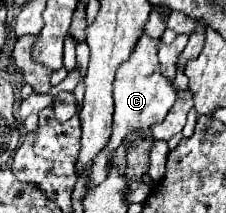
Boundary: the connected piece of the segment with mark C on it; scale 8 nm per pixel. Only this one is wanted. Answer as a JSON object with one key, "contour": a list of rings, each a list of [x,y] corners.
{"contour":[[[143,35],[139,39],[135,51],[131,53],[131,57],[117,69],[117,77],[113,81],[113,99],[115,99],[113,133],[107,143],[107,149],[103,149],[103,151],[99,151],[99,155],[95,155],[95,161],[91,167],[91,185],[103,183],[103,177],[107,177],[107,167],[113,159],[113,151],[125,141],[125,147],[127,147],[127,193],[123,197],[129,195],[129,191],[131,191],[129,185],[133,181],[141,181],[141,177],[149,171],[149,153],[151,153],[151,145],[155,141],[151,137],[151,125],[163,121],[163,117],[173,107],[175,97],[177,97],[173,83],[169,79],[165,79],[159,71],[157,47],[159,47],[157,39]]]}

